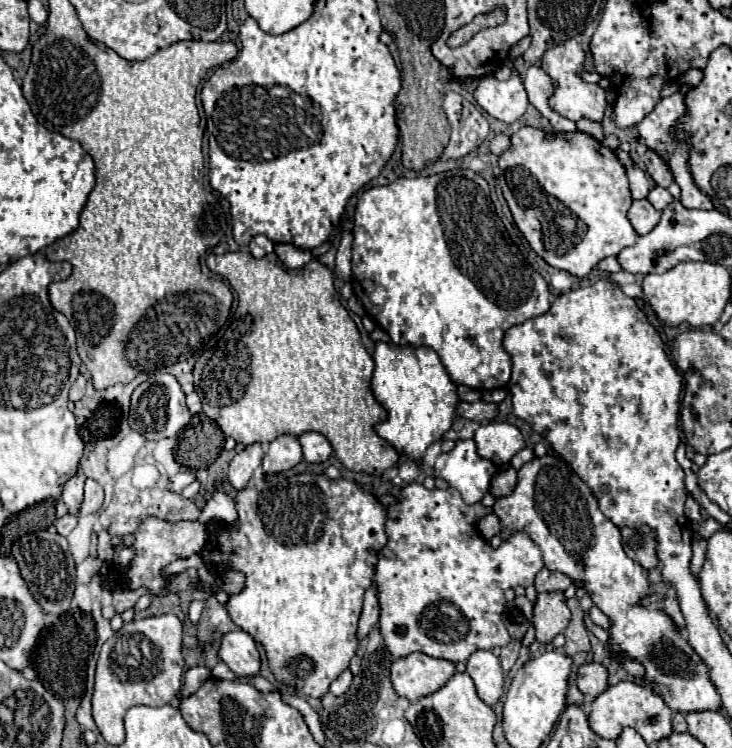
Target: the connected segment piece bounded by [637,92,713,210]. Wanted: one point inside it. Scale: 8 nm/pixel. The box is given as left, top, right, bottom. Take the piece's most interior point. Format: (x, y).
(657, 131)

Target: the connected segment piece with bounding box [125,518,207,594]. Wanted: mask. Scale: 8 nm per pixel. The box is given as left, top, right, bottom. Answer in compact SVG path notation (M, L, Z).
M147 518L141 528L137 530L133 544L135 544L135 560L131 564L131 568L125 572L125 578L129 582L131 588L141 588L147 586L149 592L157 594L161 592L161 588L165 588L165 580L159 576L161 568L165 568L167 564L171 564L177 558L187 558L195 552L199 552L207 542L207 530L205 524L201 522L177 522L177 524L169 524L157 518Z

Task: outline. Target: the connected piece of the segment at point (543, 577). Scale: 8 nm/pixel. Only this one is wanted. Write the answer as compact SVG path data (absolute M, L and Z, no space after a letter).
M543 568L537 576L535 576L535 588L537 592L565 592L573 582L561 574L561 572L551 572L547 568Z

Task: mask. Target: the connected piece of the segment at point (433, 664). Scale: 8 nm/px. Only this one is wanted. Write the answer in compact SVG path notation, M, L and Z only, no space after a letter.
M421 652L391 662L391 684L395 692L407 700L433 694L451 678L451 674L455 674L453 662L431 658Z

